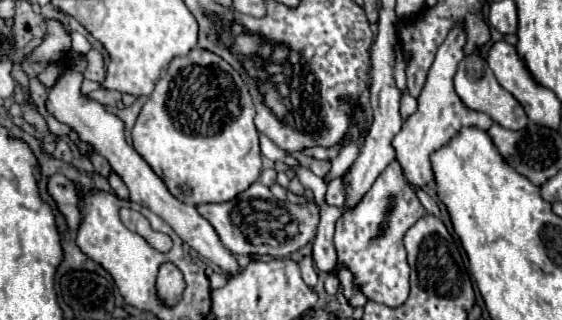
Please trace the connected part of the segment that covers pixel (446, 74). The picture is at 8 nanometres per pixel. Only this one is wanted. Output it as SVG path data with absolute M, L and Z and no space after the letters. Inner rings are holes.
M456 24L448 32L448 38L440 44L440 48L436 52L436 60L428 70L426 84L418 96L418 110L404 122L402 130L396 134L396 138L392 142L394 150L396 150L396 160L402 166L404 178L412 186L422 188L426 182L432 180L434 174L432 174L432 166L430 166L430 154L434 150L442 148L458 132L458 128L476 126L476 128L488 130L494 124L494 120L488 114L466 108L466 104L458 98L458 94L454 90L454 74L458 70L458 64L466 56L464 46L466 46L466 30L462 24Z

